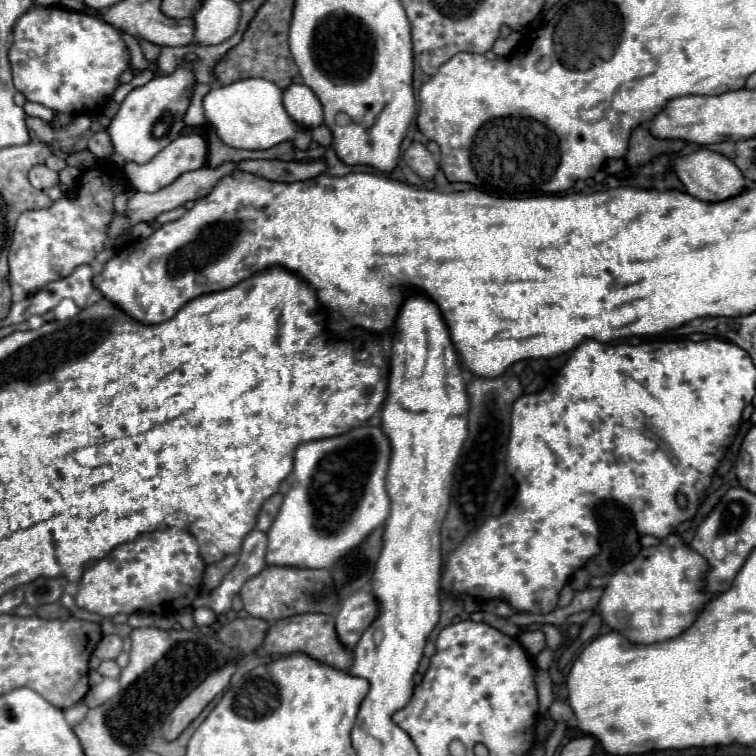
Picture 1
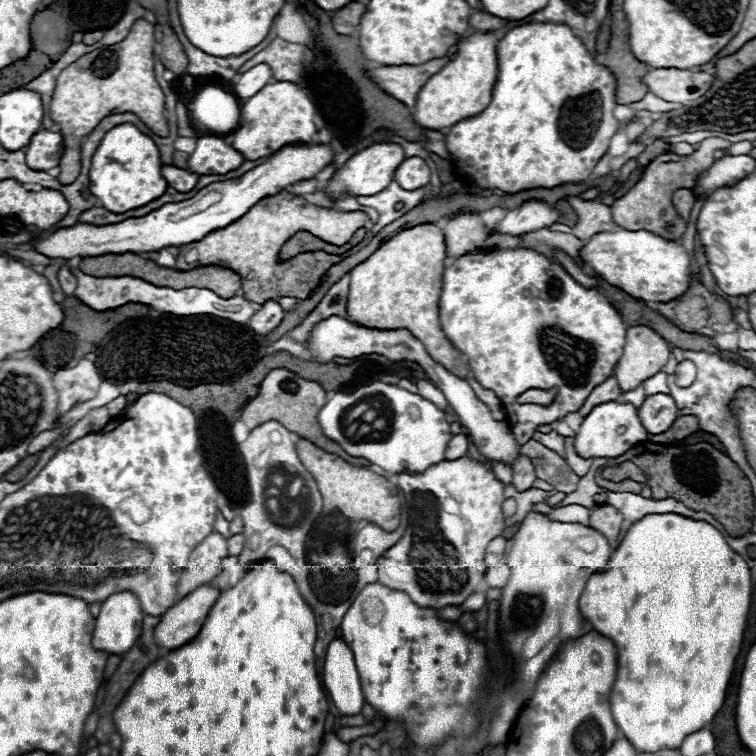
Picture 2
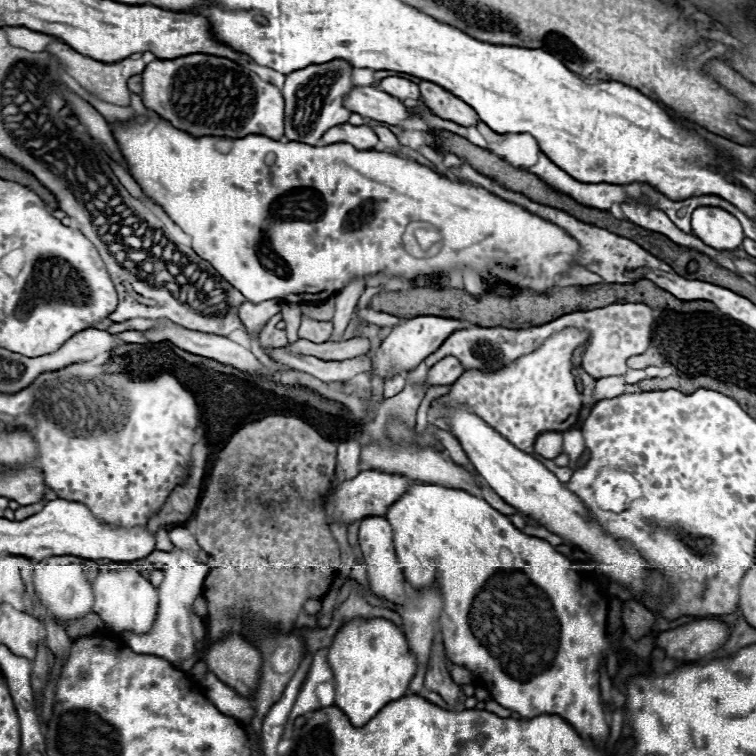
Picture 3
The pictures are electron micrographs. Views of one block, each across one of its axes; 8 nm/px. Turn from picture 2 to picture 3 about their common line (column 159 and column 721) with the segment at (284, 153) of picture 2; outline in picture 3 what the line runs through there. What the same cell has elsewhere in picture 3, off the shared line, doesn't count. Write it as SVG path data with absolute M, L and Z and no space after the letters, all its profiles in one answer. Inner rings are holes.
M702 206L694 210L692 230L706 246L716 250L736 250L744 240L740 222L726 210L714 206Z

